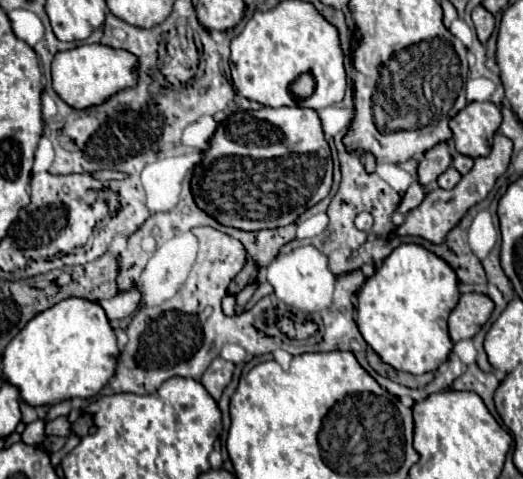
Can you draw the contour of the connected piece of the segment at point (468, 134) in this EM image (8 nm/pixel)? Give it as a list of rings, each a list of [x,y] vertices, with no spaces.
[[[467,103],[451,121],[449,129],[453,131],[453,141],[459,153],[469,155],[473,159],[481,155],[489,155],[493,135],[501,125],[501,109],[491,103]]]

